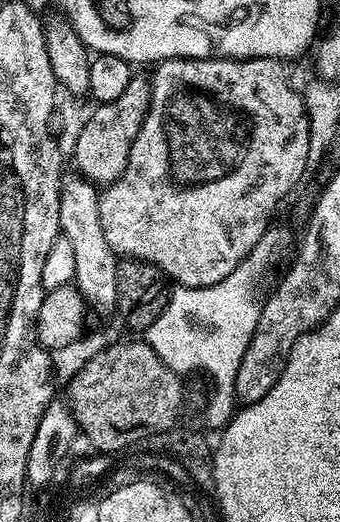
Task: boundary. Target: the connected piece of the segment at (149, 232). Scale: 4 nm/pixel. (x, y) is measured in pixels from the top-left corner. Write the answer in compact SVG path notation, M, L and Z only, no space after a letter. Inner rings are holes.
M166 58L150 74L152 99L148 115L144 117L142 128L130 148L124 174L100 194L100 215L102 228L110 248L120 256L131 256L154 264L173 283L182 286L209 286L218 284L262 240L273 221L272 213L280 206L280 201L296 190L296 185L306 167L307 148L310 147L308 114L303 97L292 91L290 83L280 71L281 63L275 58Z

